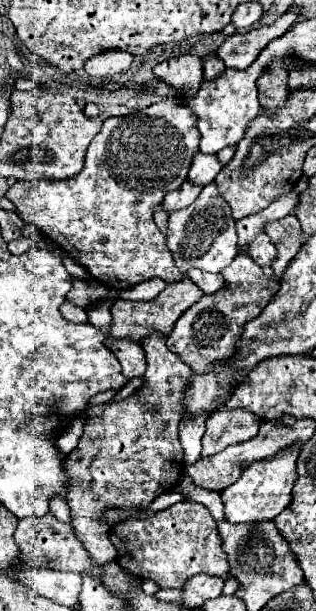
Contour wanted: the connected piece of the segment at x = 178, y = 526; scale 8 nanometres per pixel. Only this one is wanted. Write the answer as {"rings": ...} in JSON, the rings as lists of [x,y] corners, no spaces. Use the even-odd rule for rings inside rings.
{"rings":[[[181,501],[177,505],[171,505],[169,509],[163,509],[159,513],[153,513],[145,519],[129,519],[115,525],[115,529],[109,533],[109,539],[117,547],[117,563],[129,571],[135,577],[145,577],[155,581],[161,589],[183,589],[185,581],[191,579],[197,573],[207,573],[215,577],[227,577],[227,555],[221,547],[221,537],[217,531],[217,523],[211,517],[209,509],[195,501]]]}

